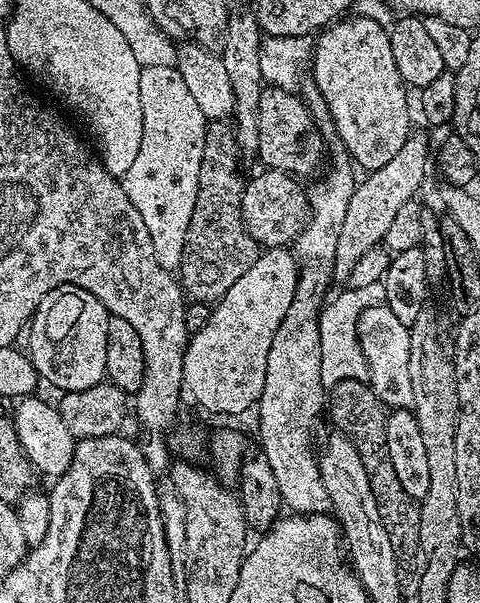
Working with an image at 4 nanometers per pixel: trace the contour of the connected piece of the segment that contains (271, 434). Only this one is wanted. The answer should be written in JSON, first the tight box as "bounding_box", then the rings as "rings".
{"bounding_box":[255,141,358,515],"rings":[[[333,141],[333,144],[328,144],[327,151],[329,155],[333,154],[329,172],[313,188],[308,188],[309,217],[291,247],[299,264],[295,297],[279,329],[275,329],[275,337],[267,353],[267,377],[263,381],[263,393],[255,404],[257,435],[261,438],[260,454],[267,465],[271,465],[271,473],[275,473],[282,504],[298,515],[320,515],[330,510],[319,455],[315,450],[319,440],[326,434],[325,423],[327,427],[327,384],[321,378],[319,316],[330,294],[329,283],[334,282],[335,249],[339,246],[339,233],[347,218],[347,205],[351,205],[351,197],[358,184],[358,180],[353,179],[355,167],[345,146]]]}

